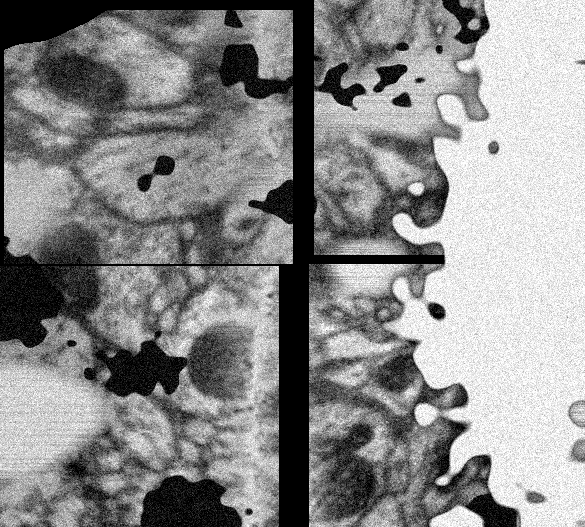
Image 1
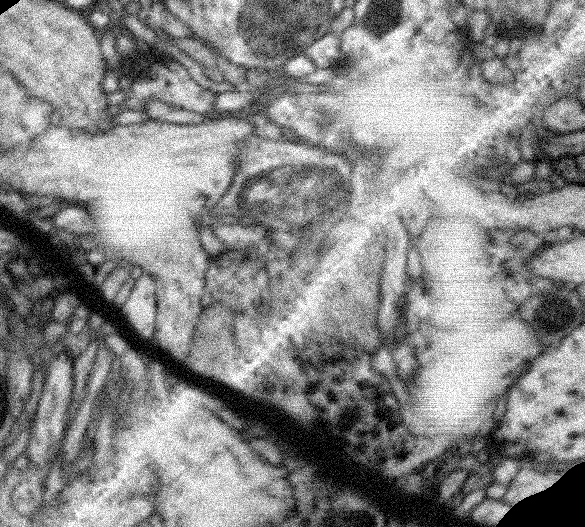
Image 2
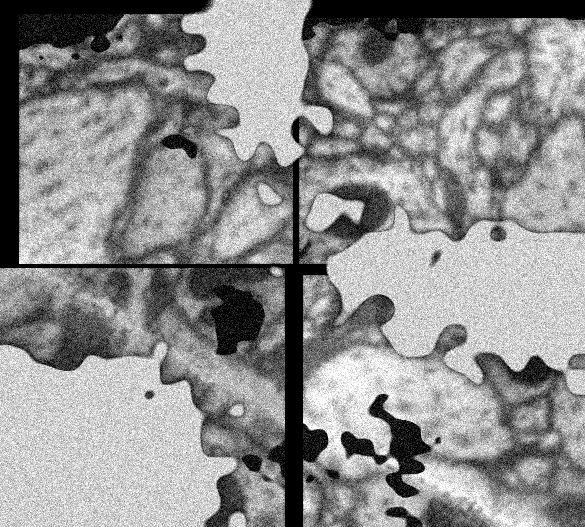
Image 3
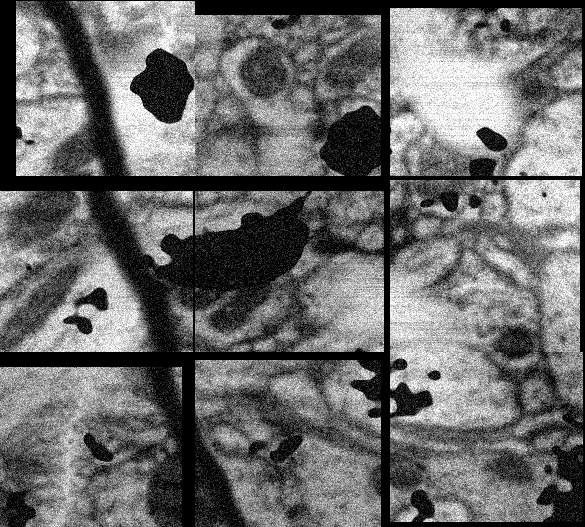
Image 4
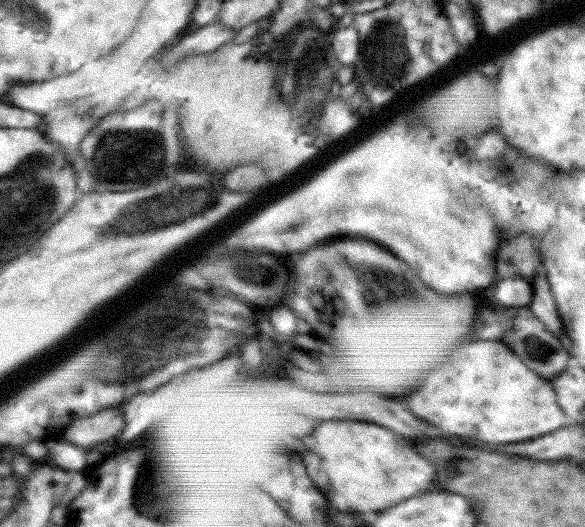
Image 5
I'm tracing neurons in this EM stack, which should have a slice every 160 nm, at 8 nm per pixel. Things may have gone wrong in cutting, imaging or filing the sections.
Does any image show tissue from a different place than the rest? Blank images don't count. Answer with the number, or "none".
2

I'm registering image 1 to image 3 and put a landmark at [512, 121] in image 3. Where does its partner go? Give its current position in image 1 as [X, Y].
[93, 473]

